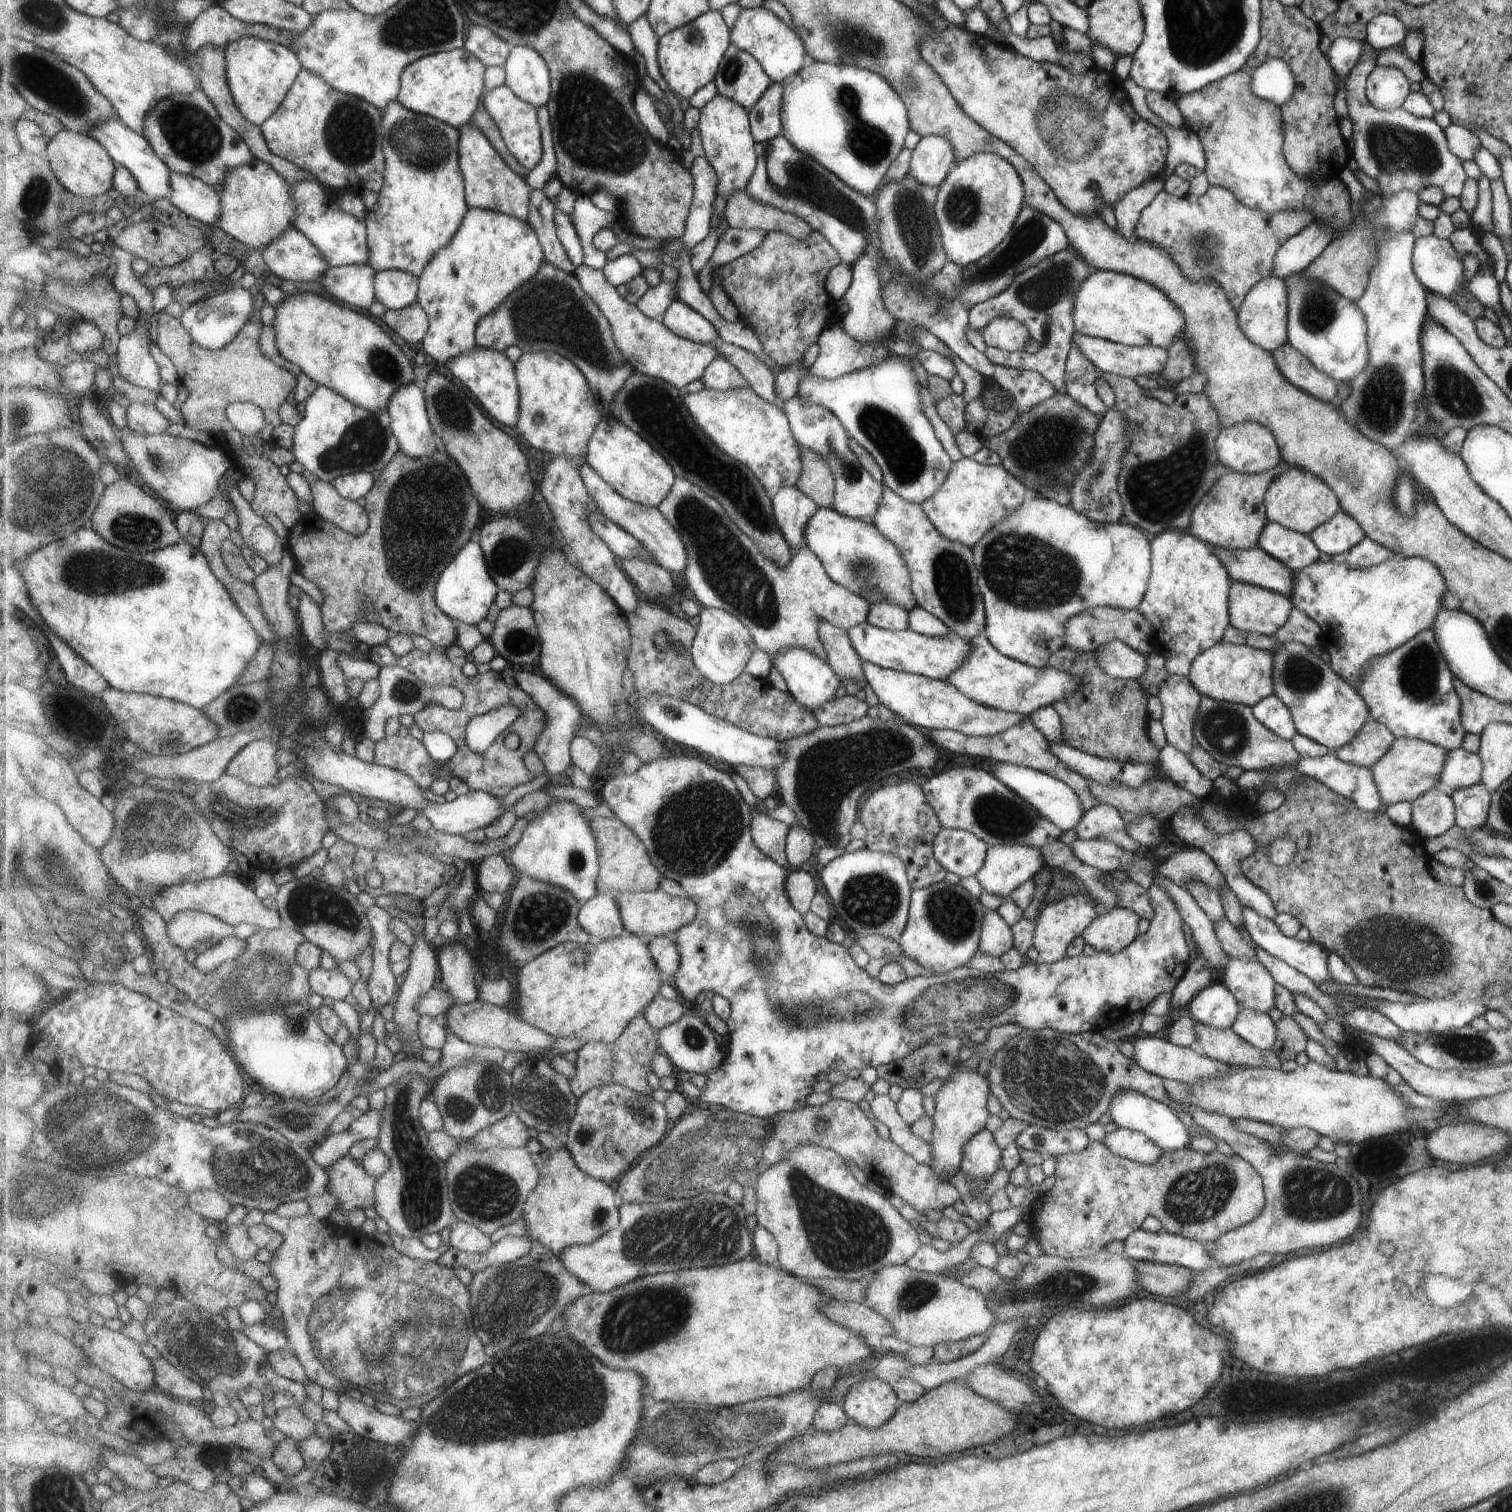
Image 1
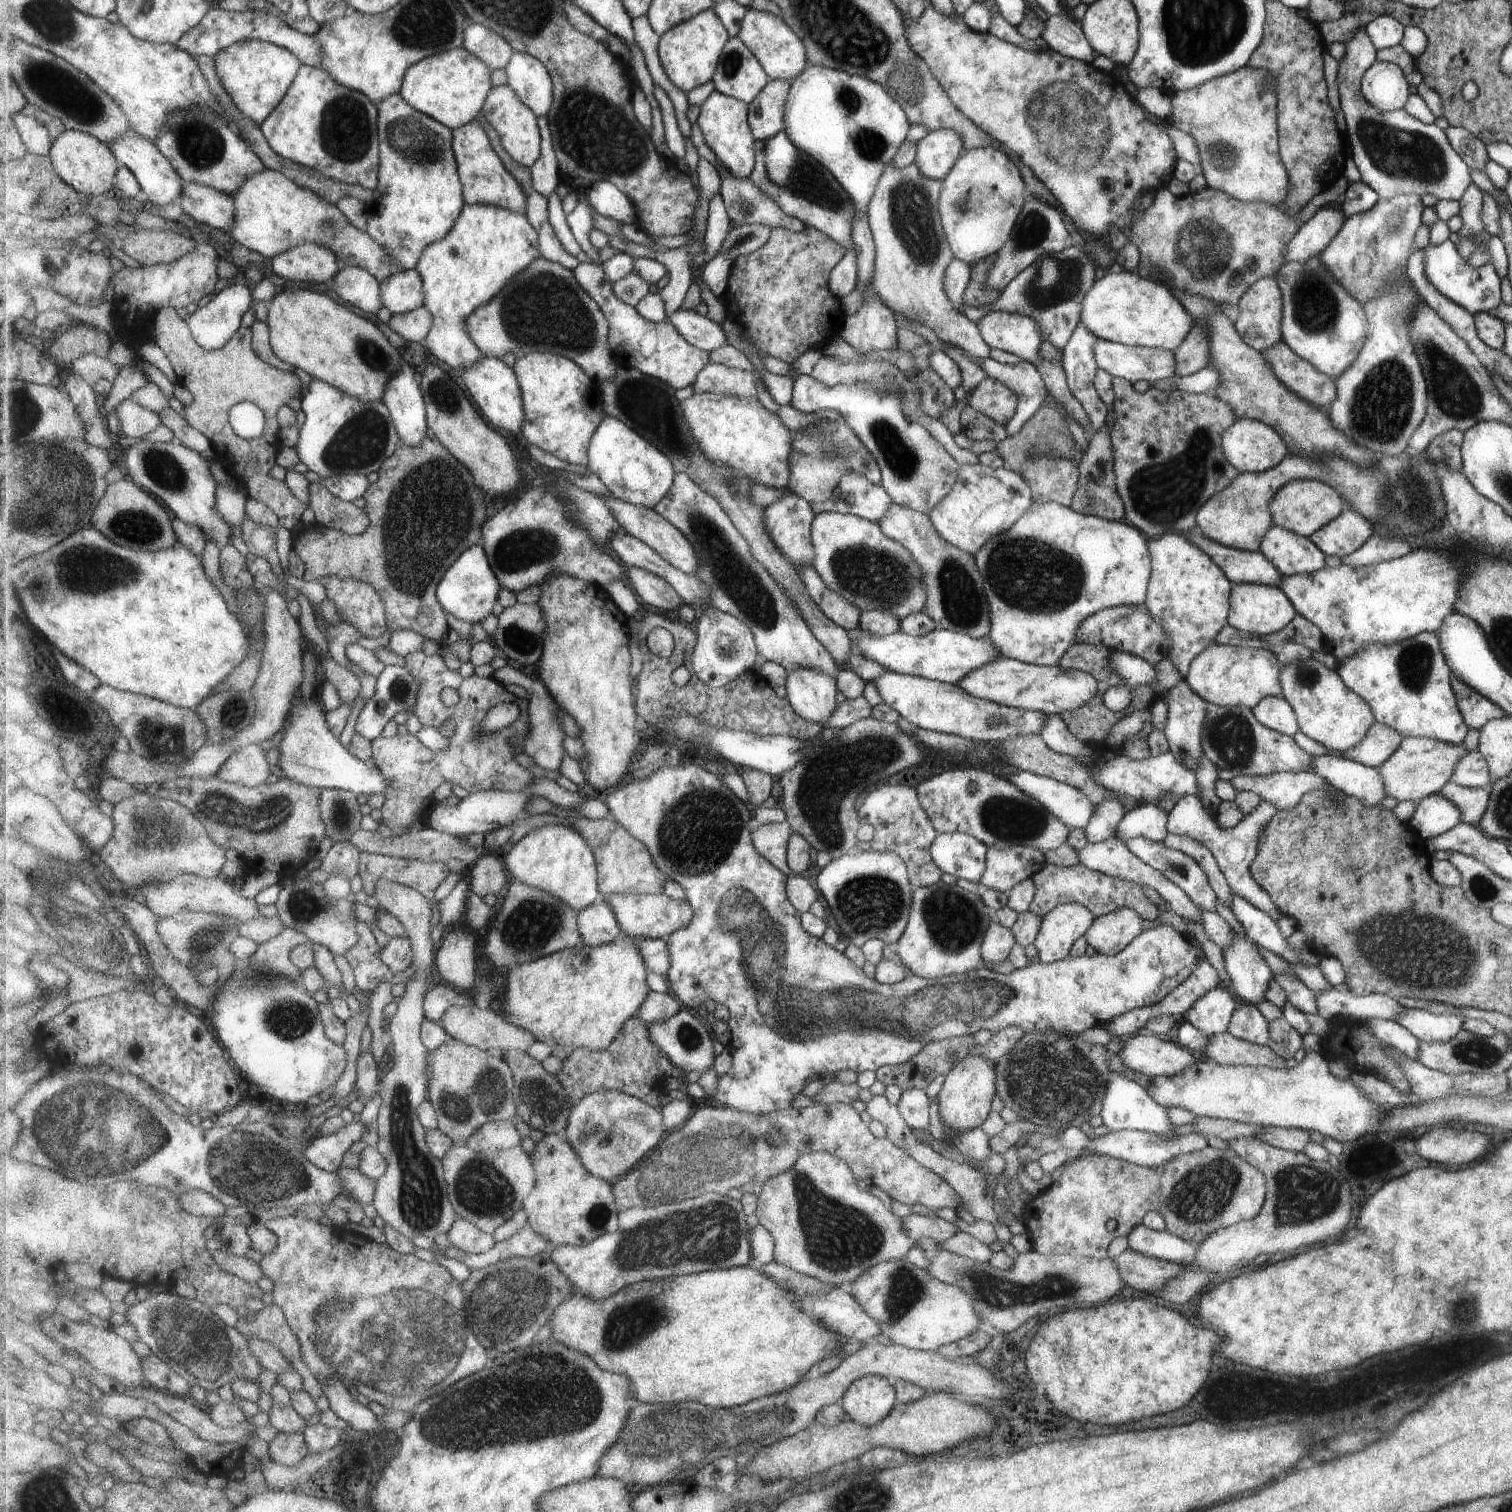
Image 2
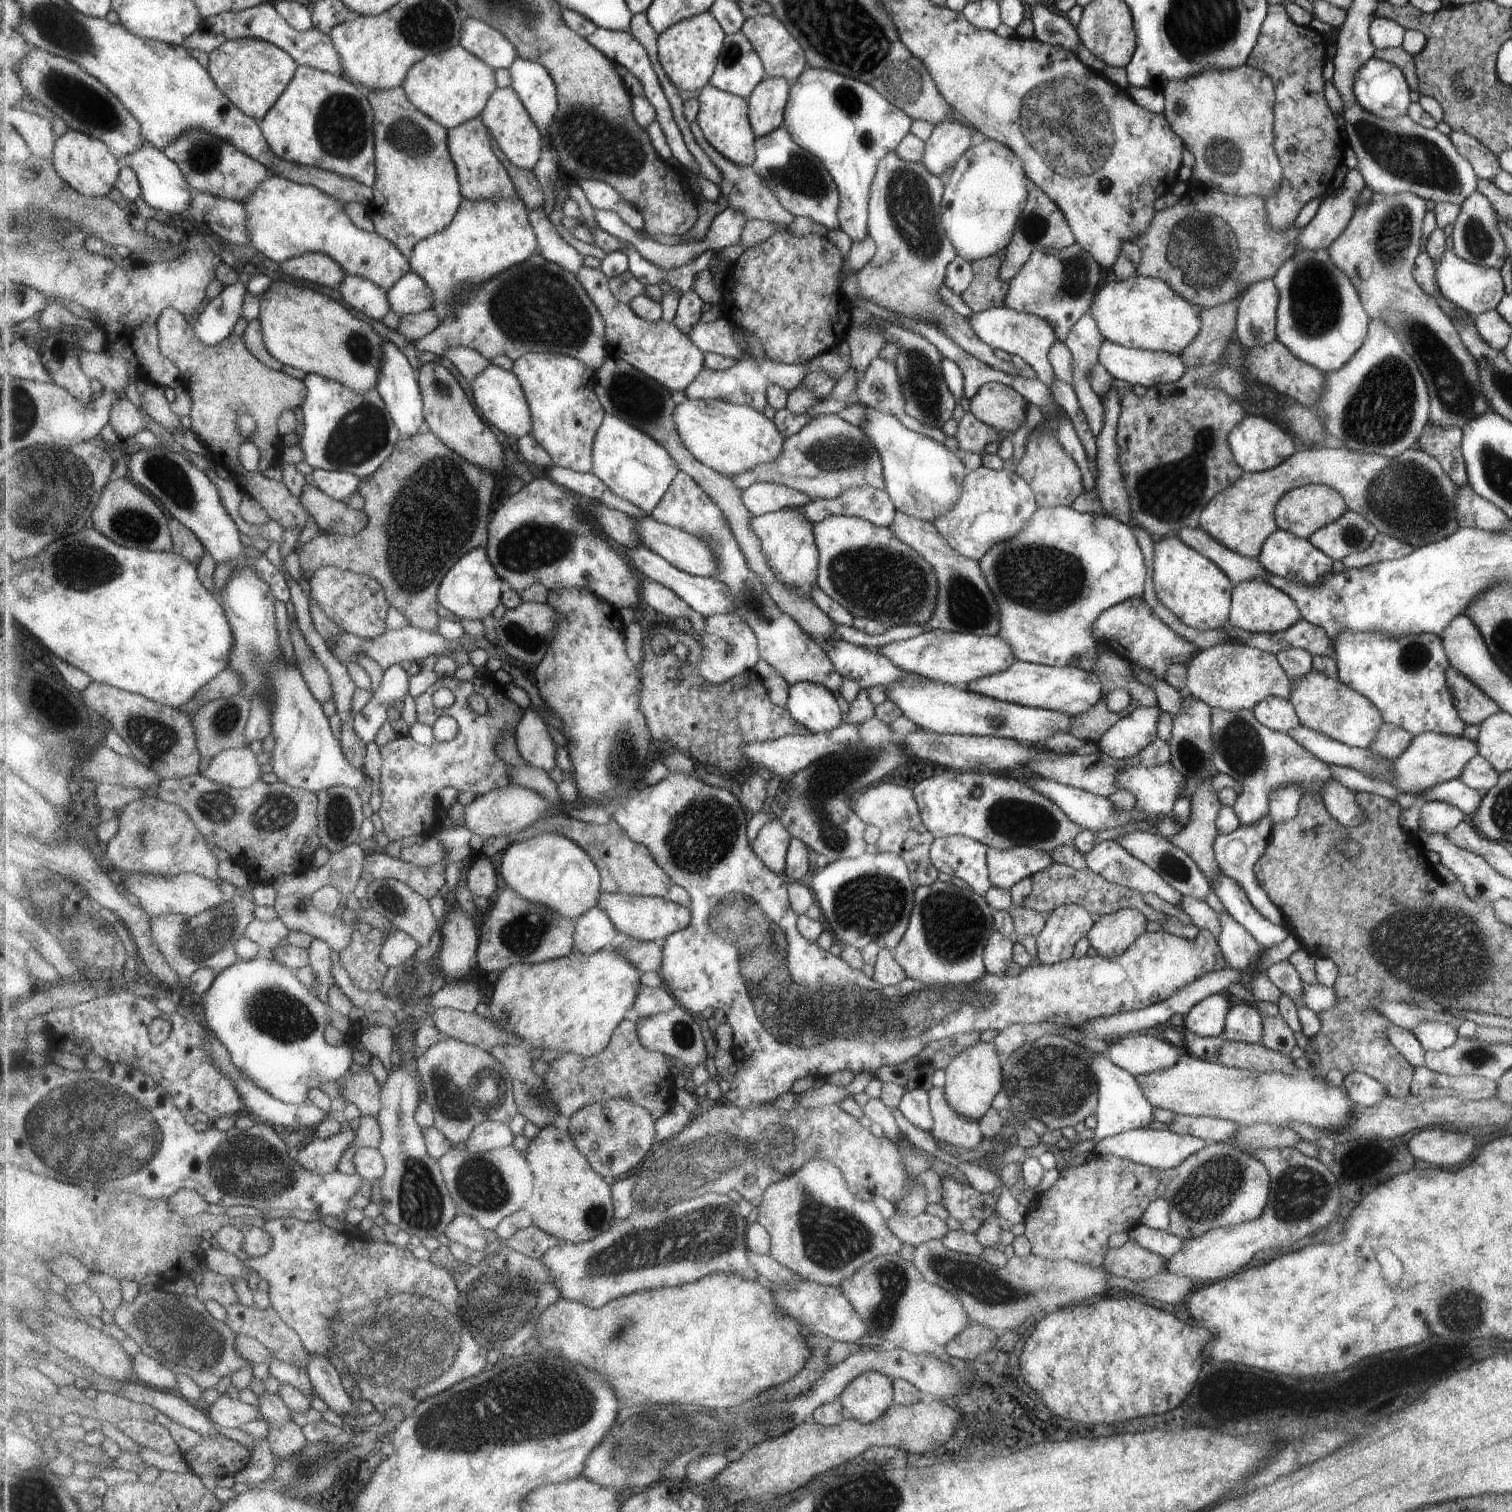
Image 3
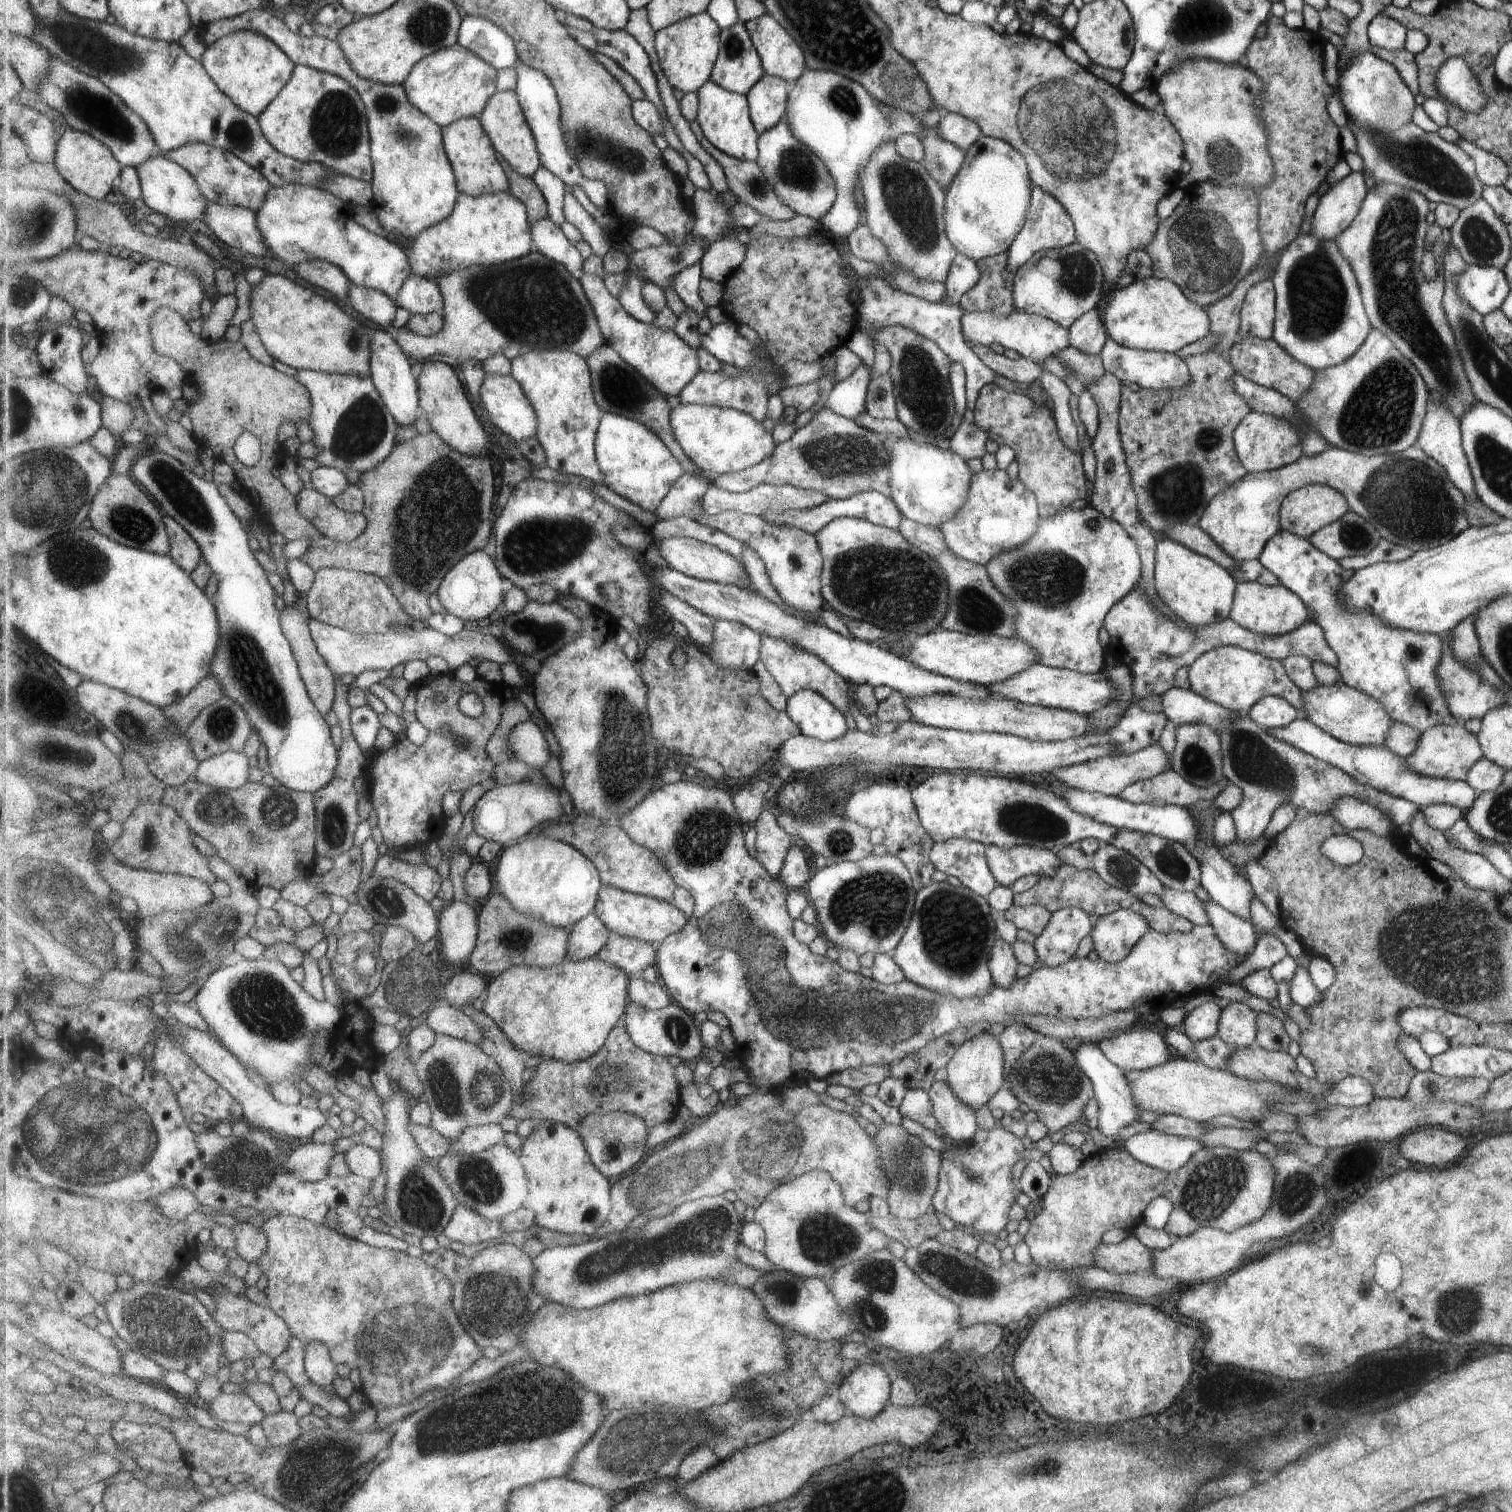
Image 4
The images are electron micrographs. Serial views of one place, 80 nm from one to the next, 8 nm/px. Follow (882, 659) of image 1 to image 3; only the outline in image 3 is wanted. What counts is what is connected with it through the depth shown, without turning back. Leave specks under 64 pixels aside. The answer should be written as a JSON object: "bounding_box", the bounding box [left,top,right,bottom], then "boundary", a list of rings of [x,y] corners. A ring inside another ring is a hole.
{"bounding_box":[875,629,1017,686],"boundary":[[[941,629],[923,631],[907,640],[893,641],[875,649],[893,664],[932,681],[965,686],[974,680],[1004,671],[1017,662],[1012,646],[997,635],[945,632]]]}

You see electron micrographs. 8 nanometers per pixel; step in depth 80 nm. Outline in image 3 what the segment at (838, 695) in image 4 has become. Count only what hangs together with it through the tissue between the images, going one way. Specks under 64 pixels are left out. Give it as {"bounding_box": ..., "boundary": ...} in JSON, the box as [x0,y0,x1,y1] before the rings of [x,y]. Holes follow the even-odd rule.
{"bounding_box":[651,471,841,693],"boundary":[[[681,471],[666,492],[664,499],[651,513],[659,522],[687,531],[701,537],[720,560],[720,574],[715,579],[728,584],[736,598],[739,614],[758,636],[760,658],[765,659],[792,687],[794,684],[808,682],[823,685],[829,692],[838,693],[841,686],[840,673],[833,668],[832,661],[821,645],[810,637],[805,629],[786,612],[779,608],[765,586],[764,580],[757,576],[748,565],[745,553],[741,550],[736,534],[720,508],[708,492],[690,475]]]}

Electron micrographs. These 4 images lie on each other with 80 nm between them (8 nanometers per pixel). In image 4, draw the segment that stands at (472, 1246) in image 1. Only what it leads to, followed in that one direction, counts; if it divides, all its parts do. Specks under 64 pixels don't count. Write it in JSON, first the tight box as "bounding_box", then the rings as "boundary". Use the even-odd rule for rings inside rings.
{"bounding_box":[444,1203,503,1245],"boundary":[[[458,1203],[452,1222],[444,1230],[444,1234],[452,1241],[461,1241],[466,1245],[478,1245],[503,1236],[501,1220],[502,1218],[489,1220],[479,1215],[470,1206]]]}

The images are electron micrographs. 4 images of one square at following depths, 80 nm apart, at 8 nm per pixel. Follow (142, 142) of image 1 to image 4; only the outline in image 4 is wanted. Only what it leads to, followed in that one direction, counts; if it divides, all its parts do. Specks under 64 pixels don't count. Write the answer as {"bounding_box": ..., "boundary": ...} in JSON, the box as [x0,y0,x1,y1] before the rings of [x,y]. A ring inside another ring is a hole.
{"bounding_box":[136,157,208,225],"boundary":[[[153,157],[136,169],[140,172],[142,196],[149,208],[172,218],[178,225],[183,222],[203,220],[207,212],[208,200],[195,177],[186,168],[167,157]]]}

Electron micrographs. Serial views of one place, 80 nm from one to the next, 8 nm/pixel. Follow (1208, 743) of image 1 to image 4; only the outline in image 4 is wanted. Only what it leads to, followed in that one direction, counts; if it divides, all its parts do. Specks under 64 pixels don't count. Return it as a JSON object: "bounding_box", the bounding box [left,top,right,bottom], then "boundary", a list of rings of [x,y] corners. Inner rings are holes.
{"bounding_box":[1219,711,1419,843],"boundary":[[[1246,711],[1239,713],[1223,727],[1219,737],[1220,747],[1223,749],[1221,764],[1224,777],[1229,784],[1237,785],[1243,790],[1240,804],[1229,812],[1236,825],[1236,839],[1240,843],[1254,843],[1261,838],[1273,811],[1282,804],[1292,804],[1293,809],[1303,807],[1308,813],[1318,815],[1329,813],[1333,805],[1344,796],[1376,807],[1394,821],[1399,836],[1409,836],[1409,821],[1419,811],[1416,804],[1363,785],[1339,767],[1317,759],[1285,741],[1277,740],[1249,718]]]}

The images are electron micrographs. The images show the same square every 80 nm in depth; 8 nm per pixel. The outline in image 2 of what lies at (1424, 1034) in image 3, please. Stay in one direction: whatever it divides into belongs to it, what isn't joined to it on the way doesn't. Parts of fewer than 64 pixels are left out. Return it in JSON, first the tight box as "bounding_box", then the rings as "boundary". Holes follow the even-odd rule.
{"bounding_box":[1395,1008,1462,1043],"boundary":[[[1404,1008],[1395,1022],[1414,1034],[1419,1041],[1426,1043],[1444,1043],[1459,1032],[1462,1016],[1449,1014],[1431,1014],[1422,1009]]]}

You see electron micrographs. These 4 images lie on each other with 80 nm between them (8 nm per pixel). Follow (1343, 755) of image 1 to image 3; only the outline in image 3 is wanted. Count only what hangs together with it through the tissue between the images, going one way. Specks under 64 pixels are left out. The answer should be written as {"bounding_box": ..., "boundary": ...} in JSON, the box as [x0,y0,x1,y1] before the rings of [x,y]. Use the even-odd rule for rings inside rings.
{"bounding_box":[1366,723,1412,760],"boundary":[[[1383,723],[1373,742],[1366,749],[1392,760],[1405,752],[1411,740],[1412,734],[1405,729],[1391,723]]]}

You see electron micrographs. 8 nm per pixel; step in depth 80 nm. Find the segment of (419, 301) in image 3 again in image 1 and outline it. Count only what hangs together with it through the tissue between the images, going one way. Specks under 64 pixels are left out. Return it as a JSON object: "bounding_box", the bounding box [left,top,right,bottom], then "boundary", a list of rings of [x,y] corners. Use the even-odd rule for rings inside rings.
{"bounding_box":[376,269,420,310],"boundary":[[[385,269],[376,273],[376,300],[387,309],[401,310],[419,300],[420,277],[413,273]]]}

